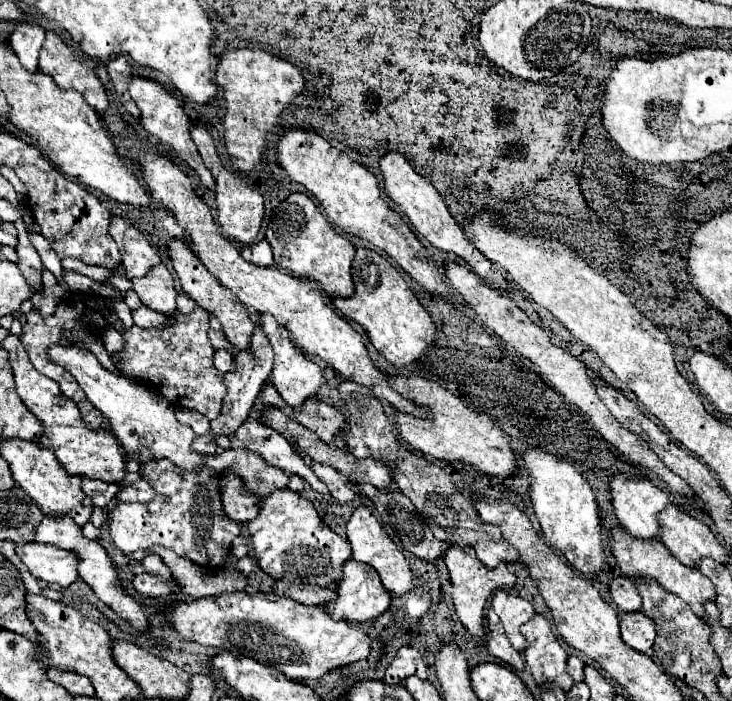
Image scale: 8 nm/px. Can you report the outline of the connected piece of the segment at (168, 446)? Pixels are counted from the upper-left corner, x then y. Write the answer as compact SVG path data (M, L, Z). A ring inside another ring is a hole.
M62 345L50 347L48 359L58 363L60 367L64 367L66 371L70 371L70 375L78 381L80 389L86 393L90 403L104 415L104 419L110 425L110 431L116 435L116 439L120 441L120 445L128 457L136 459L138 463L148 463L148 461L164 457L190 473L210 469L212 471L210 477L222 475L222 469L224 469L222 455L218 455L218 453L202 455L202 453L194 451L192 443L194 443L196 433L190 427L176 421L174 405L168 399L164 399L162 395L158 395L156 389L108 371L106 367L102 367L102 363L96 359L96 355L92 351L86 351L86 349L74 347L74 345L72 347L62 347Z

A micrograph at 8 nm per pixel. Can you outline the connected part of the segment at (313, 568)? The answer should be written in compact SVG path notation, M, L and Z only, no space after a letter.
M290 489L272 491L260 503L260 513L248 523L250 549L258 567L274 579L332 587L340 579L342 565L350 559L350 545L336 535L316 513L314 505Z

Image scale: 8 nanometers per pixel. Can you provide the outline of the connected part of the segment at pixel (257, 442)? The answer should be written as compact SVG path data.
M248 419L234 433L234 441L238 441L240 447L246 447L246 449L258 453L262 459L266 459L266 463L302 477L316 493L320 493L326 501L332 501L332 495L330 495L330 491L326 491L326 485L314 475L314 471L310 471L310 467L292 449L292 445L286 443L286 439L282 435L278 435L276 431L270 431L270 427L262 425L256 419Z

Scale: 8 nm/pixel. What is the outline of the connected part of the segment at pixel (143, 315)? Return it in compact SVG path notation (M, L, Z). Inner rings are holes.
M138 307L132 311L132 317L134 317L134 323L140 325L140 327L158 327L158 323L166 323L166 315L160 315L156 311L150 311L148 307Z

